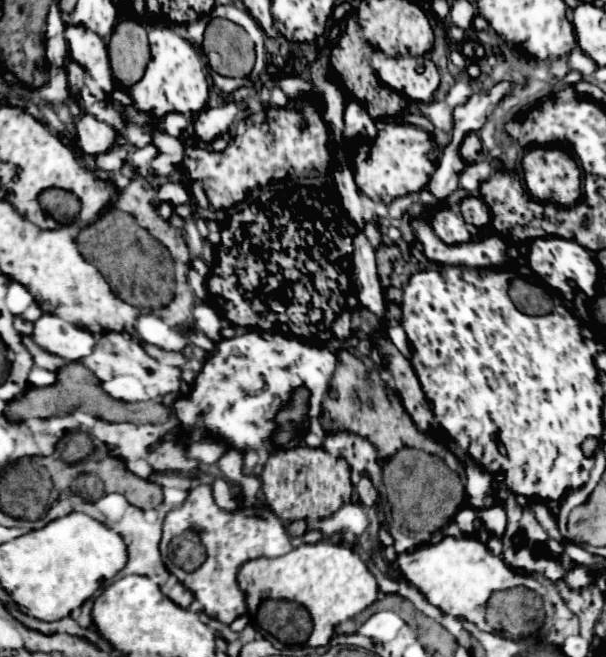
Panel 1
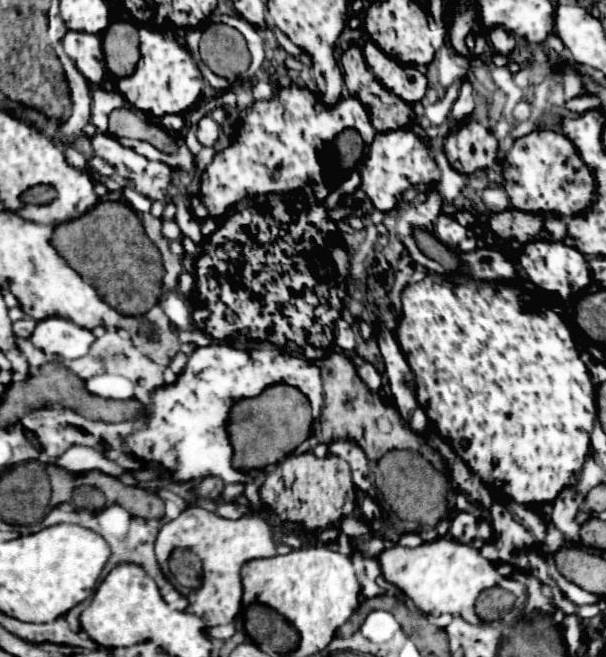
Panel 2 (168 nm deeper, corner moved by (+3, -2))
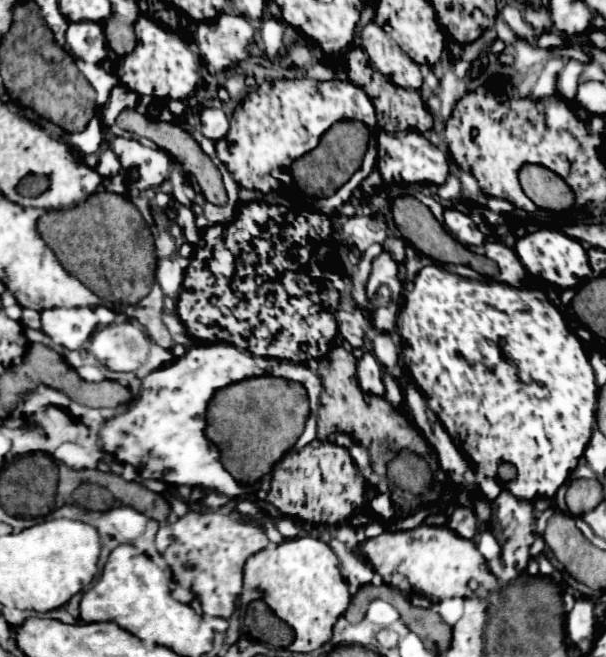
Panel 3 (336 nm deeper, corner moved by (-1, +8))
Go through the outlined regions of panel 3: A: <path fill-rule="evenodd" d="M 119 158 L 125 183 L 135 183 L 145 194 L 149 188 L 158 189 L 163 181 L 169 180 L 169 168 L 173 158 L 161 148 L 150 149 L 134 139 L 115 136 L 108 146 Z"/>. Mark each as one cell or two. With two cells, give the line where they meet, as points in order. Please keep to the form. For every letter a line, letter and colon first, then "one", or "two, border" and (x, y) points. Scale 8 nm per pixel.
A: one

